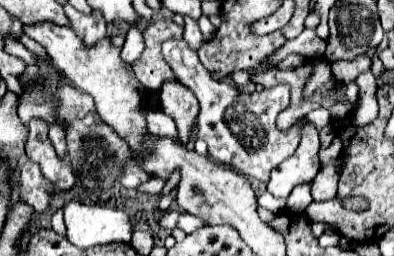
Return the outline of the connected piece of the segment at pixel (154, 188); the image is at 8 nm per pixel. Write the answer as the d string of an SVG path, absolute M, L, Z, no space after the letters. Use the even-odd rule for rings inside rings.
M151 178L149 182L145 182L141 188L137 188L139 192L149 192L149 194L161 194L165 188L165 180L159 180L159 178Z

